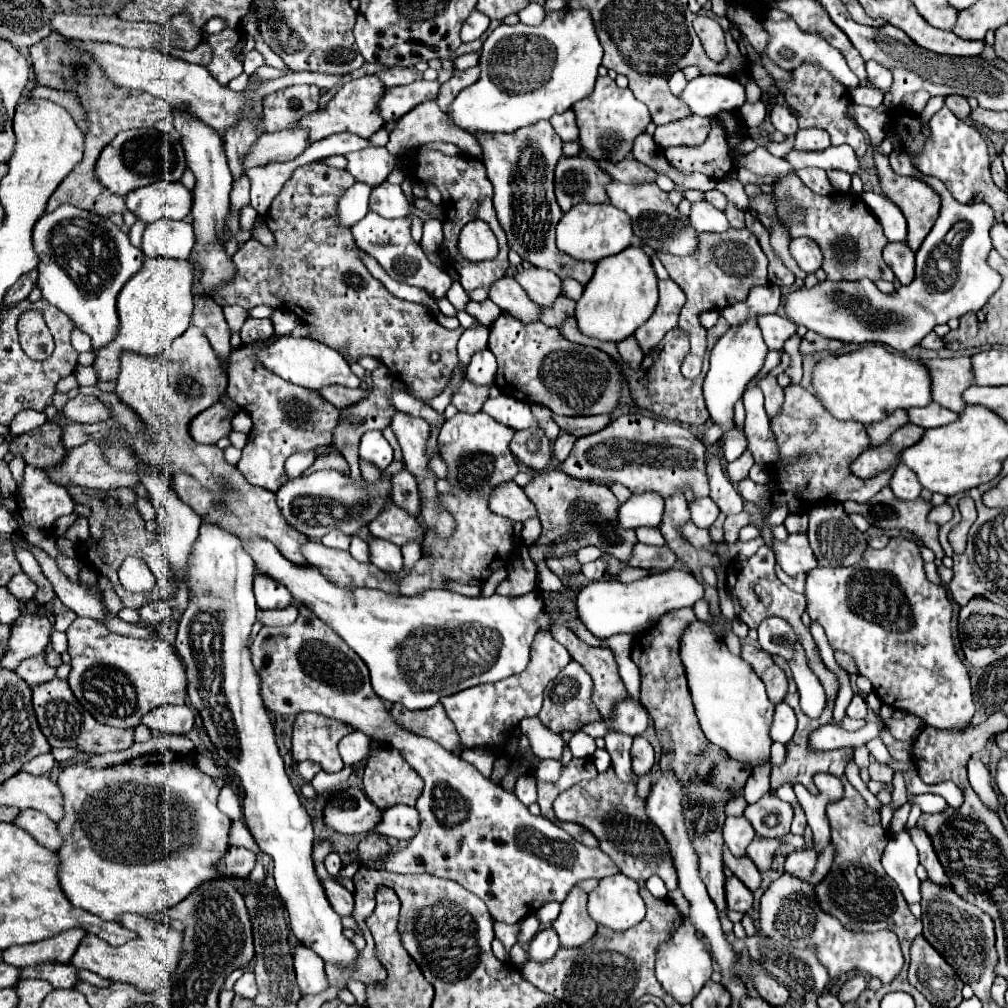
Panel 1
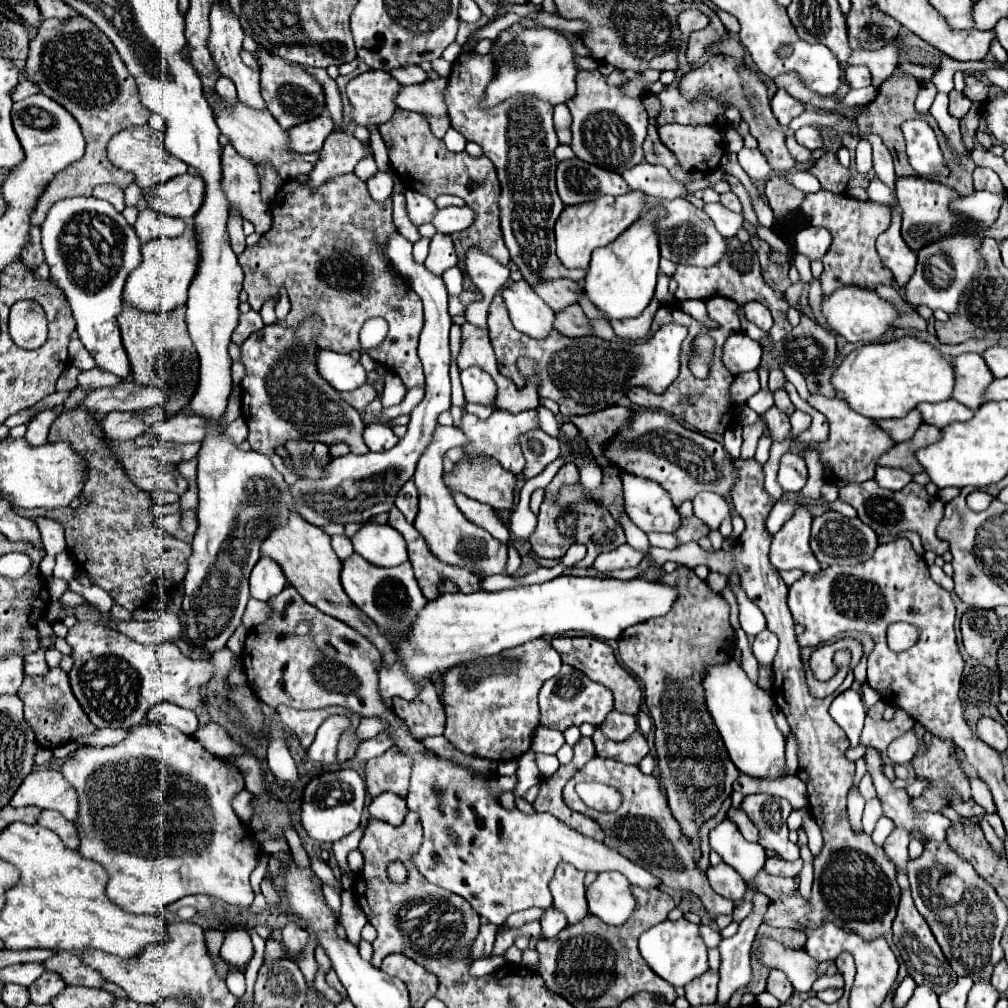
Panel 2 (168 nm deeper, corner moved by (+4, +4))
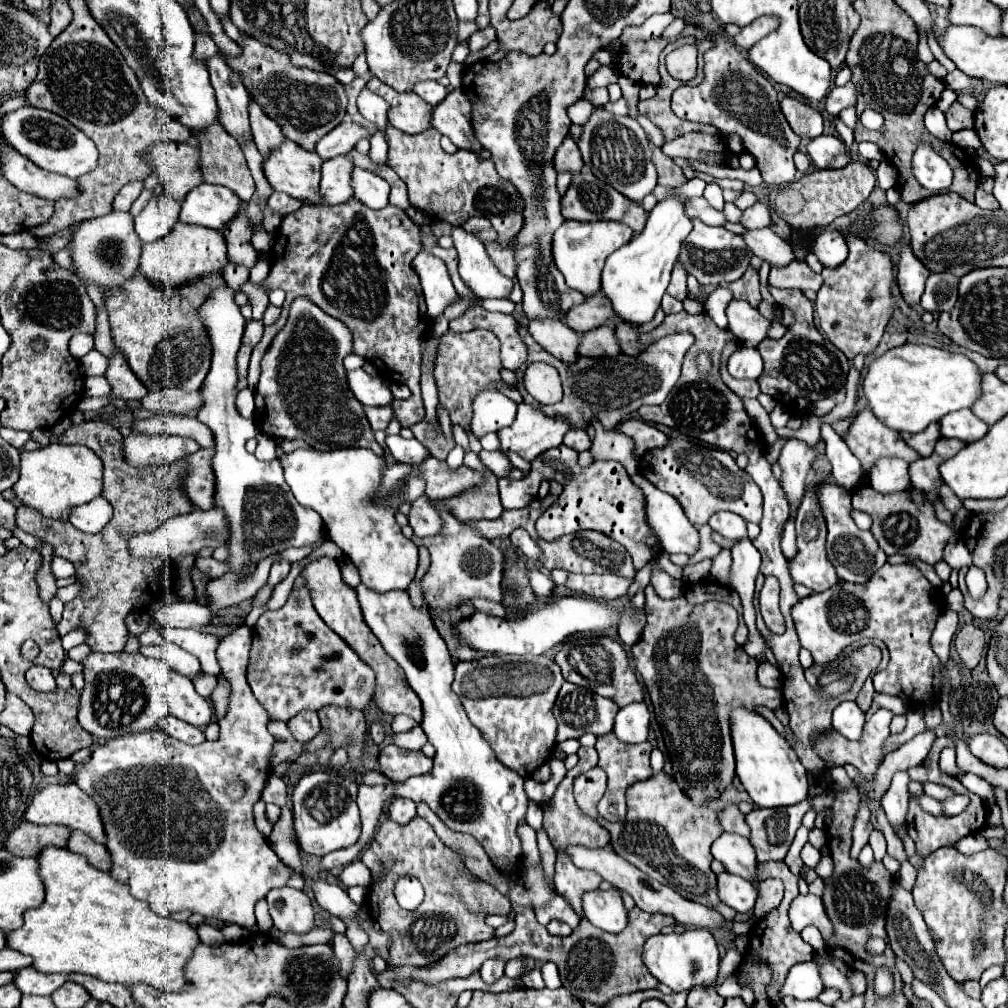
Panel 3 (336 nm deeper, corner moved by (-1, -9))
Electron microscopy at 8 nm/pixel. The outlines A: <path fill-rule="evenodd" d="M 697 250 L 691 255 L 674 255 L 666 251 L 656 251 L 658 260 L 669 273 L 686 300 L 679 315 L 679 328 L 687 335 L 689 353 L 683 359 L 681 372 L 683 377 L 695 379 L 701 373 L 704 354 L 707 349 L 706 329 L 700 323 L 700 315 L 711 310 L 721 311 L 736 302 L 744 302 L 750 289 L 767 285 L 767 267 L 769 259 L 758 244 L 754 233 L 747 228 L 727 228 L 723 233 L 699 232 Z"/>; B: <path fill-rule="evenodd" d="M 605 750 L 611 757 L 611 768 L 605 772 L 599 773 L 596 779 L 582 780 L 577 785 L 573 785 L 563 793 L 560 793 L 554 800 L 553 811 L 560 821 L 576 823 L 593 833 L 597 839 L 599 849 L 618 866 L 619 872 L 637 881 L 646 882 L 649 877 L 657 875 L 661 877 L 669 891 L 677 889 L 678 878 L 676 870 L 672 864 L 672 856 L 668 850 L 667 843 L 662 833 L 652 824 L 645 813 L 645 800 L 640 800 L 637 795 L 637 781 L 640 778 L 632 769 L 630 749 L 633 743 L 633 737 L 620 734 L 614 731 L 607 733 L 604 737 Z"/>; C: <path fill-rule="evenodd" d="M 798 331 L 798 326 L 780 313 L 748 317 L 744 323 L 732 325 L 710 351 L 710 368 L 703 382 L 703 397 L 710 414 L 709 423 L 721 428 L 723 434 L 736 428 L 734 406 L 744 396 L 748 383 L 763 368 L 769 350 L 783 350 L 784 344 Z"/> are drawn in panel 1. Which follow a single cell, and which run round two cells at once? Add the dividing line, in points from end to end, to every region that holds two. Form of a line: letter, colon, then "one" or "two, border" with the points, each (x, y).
A: one
B: two, border (611, 767), (622, 782), (636, 781)
C: two, border (759, 315), (756, 319), (757, 325), (765, 345), (769, 349)

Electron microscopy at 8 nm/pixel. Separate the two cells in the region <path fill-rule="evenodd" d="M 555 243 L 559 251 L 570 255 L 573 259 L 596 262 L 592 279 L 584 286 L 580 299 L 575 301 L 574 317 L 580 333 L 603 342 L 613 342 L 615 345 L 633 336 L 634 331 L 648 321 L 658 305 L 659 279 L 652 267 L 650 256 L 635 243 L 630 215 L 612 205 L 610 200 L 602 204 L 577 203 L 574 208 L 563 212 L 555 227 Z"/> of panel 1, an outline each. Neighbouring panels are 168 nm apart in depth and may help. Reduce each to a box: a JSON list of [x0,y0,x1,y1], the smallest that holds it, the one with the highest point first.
[[555,201,635,262],[574,243,658,342]]

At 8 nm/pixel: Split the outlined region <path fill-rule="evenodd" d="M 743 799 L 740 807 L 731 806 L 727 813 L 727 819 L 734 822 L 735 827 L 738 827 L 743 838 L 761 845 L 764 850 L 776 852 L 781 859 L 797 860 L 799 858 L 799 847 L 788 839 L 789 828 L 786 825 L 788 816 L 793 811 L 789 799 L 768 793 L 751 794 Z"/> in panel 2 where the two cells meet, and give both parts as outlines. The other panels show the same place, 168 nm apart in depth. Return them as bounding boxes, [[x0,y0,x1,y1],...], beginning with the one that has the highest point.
[[741,793,799,861],[727,807,759,843]]

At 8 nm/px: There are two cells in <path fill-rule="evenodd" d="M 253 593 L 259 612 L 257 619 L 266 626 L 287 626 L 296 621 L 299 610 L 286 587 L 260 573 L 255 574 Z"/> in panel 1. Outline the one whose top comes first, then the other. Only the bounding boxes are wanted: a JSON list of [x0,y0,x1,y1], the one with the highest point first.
[[253,573,294,610],[257,603,299,626]]

